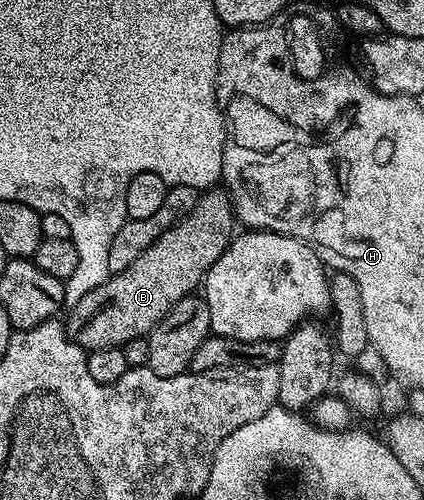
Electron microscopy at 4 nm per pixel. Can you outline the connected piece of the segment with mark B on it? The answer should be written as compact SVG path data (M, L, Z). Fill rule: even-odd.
M209 190L198 199L195 210L189 216L183 217L177 224L172 224L127 270L114 272L109 279L104 280L91 294L83 294L79 302L75 302L68 309L69 317L64 317L65 332L69 339L75 341L86 353L108 348L124 348L131 340L148 337L152 328L185 296L192 296L202 287L205 275L211 266L227 250L227 246L235 239L235 217L233 215L233 201L229 193L224 190Z

